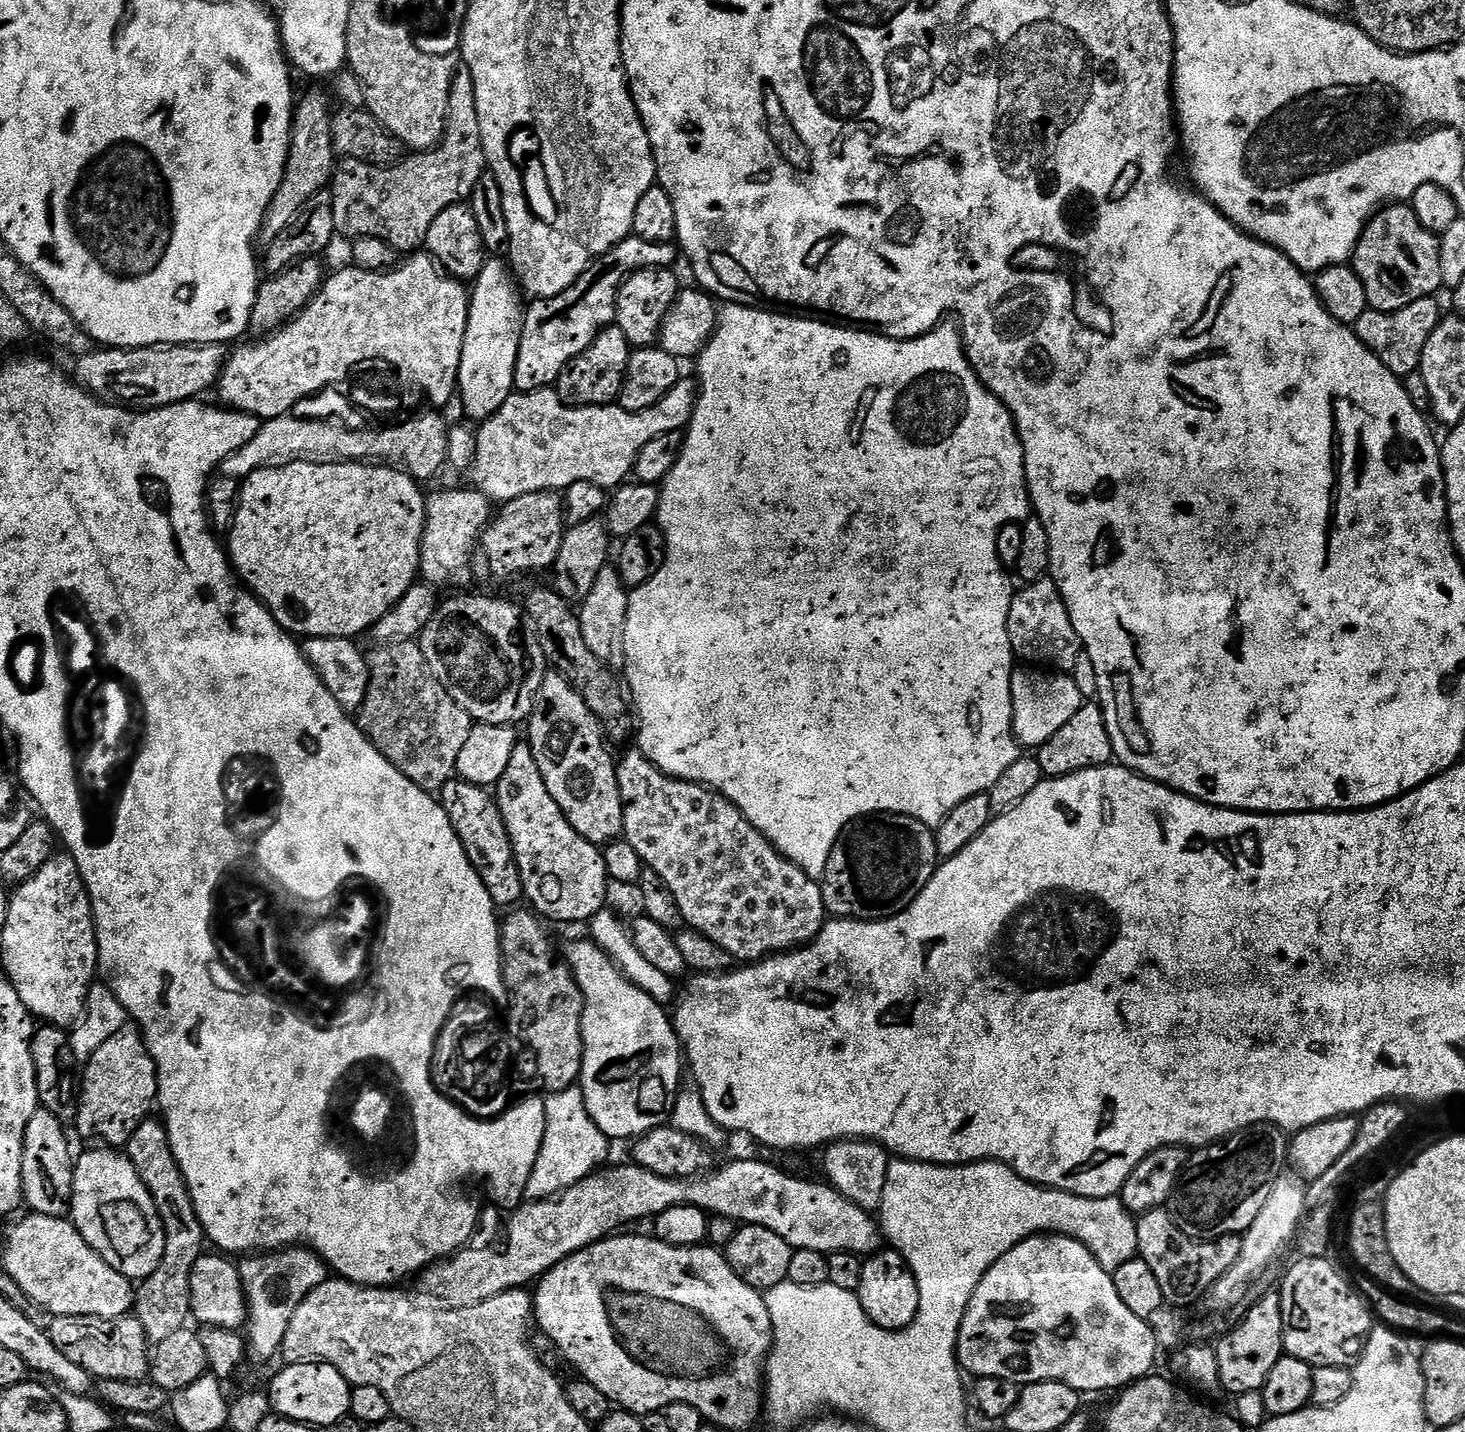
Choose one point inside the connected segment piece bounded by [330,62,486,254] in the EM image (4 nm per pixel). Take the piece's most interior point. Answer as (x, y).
(398, 203)

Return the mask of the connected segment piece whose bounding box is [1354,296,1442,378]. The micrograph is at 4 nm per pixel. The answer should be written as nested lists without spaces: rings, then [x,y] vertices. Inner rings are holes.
[[[1423,296],[1418,298],[1418,302],[1410,302],[1410,306],[1397,312],[1369,310],[1362,314],[1362,318],[1358,318],[1354,331],[1360,341],[1394,375],[1401,378],[1409,376],[1411,372],[1420,371],[1422,350],[1426,350],[1426,342],[1430,342],[1430,334],[1434,334],[1442,319],[1438,301],[1436,296]]]

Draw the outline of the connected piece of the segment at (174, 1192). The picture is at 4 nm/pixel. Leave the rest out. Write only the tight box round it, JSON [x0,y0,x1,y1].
[126,1118,206,1345]

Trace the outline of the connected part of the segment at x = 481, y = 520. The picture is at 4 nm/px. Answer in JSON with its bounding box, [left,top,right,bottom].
[419,488,493,585]

